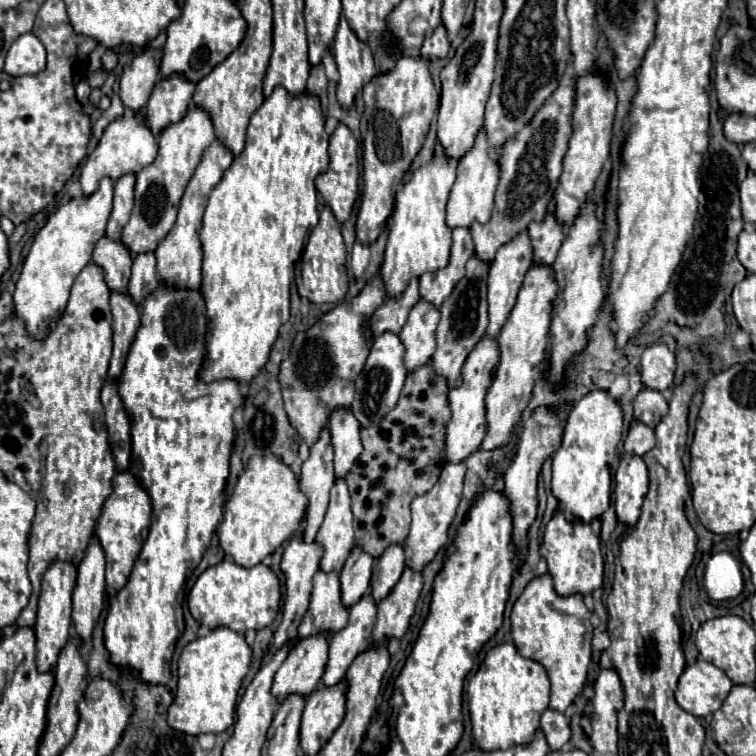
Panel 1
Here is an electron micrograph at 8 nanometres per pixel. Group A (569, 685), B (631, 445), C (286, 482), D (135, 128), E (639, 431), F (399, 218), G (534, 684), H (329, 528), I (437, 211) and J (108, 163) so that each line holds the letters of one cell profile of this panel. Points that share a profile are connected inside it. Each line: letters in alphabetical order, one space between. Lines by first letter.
A
B E
C
D J
F I
G
H

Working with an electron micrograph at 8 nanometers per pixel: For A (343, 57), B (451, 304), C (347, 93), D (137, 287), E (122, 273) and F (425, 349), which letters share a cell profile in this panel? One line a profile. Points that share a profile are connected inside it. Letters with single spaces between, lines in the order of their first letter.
A C
B
D
E
F

